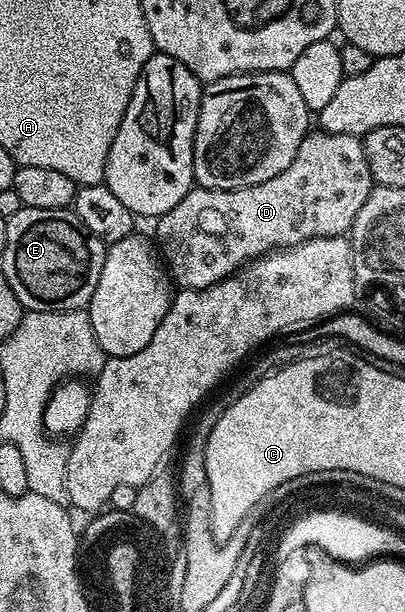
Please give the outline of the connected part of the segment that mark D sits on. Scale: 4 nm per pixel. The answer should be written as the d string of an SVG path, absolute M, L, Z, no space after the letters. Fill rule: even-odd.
M311 130L307 132L304 142L300 142L300 150L296 150L296 158L292 158L292 166L288 166L288 170L283 170L281 174L276 174L276 178L268 178L268 182L260 182L256 186L248 186L247 188L233 188L227 192L217 192L214 188L199 188L197 186L190 189L190 192L174 209L168 214L157 217L158 236L156 235L156 245L161 253L162 259L165 261L166 268L169 269L169 274L172 277L173 283L179 289L184 288L207 288L213 284L219 284L221 280L226 280L232 273L238 271L244 264L250 263L252 260L257 260L266 255L268 252L275 251L280 248L290 248L293 244L303 244L306 240L312 238L320 238L321 236L346 236L350 231L352 222L356 218L356 214L360 214L360 206L364 206L364 202L368 202L368 194L370 189L375 187L374 179L368 168L368 158L366 157L366 145L359 137L349 136L348 134L332 134L331 132L323 132L321 130ZM220 214L220 218L226 220L226 214L230 220L228 224L228 244L226 246L206 246L206 250L202 252L178 252L178 238L180 234L192 234L192 230L196 230L200 218L208 220L210 216Z

